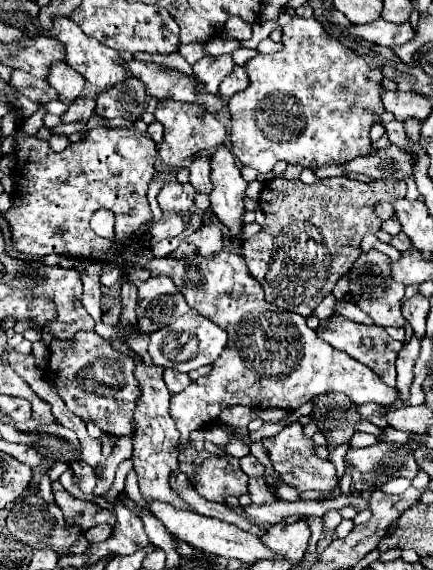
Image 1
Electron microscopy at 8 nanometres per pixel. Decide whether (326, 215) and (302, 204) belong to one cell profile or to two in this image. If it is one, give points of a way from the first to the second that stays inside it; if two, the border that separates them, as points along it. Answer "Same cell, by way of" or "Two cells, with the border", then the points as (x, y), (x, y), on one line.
Same cell, by way of (316, 204)

